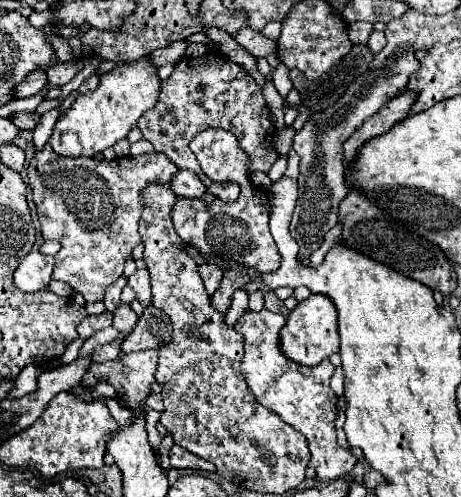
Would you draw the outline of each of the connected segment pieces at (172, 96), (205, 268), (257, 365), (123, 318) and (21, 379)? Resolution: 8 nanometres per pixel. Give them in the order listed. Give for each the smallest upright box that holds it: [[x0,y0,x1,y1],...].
[[137,53,277,201],[199,263,223,295],[235,311,357,481],[113,303,137,331],[7,365,39,399]]

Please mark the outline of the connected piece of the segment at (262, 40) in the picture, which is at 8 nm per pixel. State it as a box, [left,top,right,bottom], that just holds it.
[233,27,277,57]

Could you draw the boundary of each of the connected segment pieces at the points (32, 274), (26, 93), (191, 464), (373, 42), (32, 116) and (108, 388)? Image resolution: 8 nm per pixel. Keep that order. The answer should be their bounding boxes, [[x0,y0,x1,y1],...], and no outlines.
[[15,251,53,293],[15,71,47,97],[169,445,215,471],[367,31,385,53],[13,113,39,129],[89,381,117,399]]

